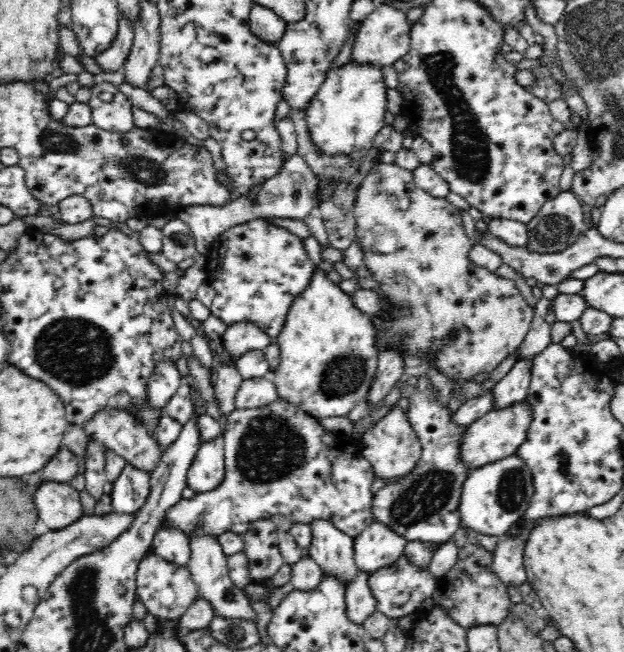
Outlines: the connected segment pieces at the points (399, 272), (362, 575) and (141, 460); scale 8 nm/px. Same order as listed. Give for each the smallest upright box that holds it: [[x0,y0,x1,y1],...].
[[354,164,535,398],[346,572,376,625],[84,408,164,474]]

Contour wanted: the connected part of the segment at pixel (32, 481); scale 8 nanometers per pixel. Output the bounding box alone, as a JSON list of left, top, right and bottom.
[24,446,81,489]

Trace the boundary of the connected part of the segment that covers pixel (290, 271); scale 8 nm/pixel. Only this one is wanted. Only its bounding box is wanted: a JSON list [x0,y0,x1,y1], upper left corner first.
[206,218,314,340]

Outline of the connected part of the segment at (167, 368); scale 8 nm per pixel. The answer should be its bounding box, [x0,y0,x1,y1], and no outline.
[145,362,183,413]

